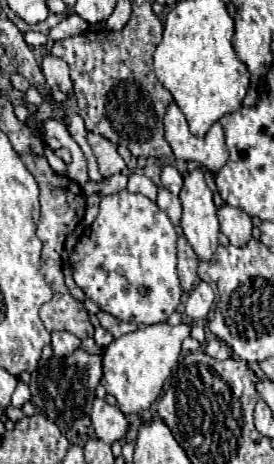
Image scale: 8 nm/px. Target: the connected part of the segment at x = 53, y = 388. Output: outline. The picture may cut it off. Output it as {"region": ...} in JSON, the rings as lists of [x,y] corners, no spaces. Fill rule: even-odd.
{"region":[[[78,348],[74,350],[74,354],[66,358],[52,356],[50,360],[40,362],[40,366],[32,372],[32,380],[28,384],[32,392],[30,400],[44,416],[48,416],[66,432],[68,428],[72,428],[72,422],[76,418],[90,414],[92,400],[96,396],[94,392],[100,378],[102,378],[102,354],[88,354],[86,350]],[[60,420],[64,424],[60,424]]]}

